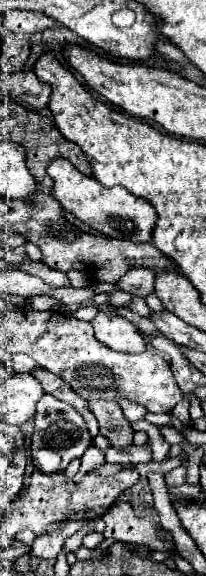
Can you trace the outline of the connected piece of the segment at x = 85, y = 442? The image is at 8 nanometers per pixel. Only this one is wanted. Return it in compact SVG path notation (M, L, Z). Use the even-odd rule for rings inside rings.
M44 394L36 404L36 416L34 416L34 434L30 446L34 466L44 474L62 472L74 458L80 458L90 446L92 446L92 436L86 428L84 418L70 404L50 394Z

